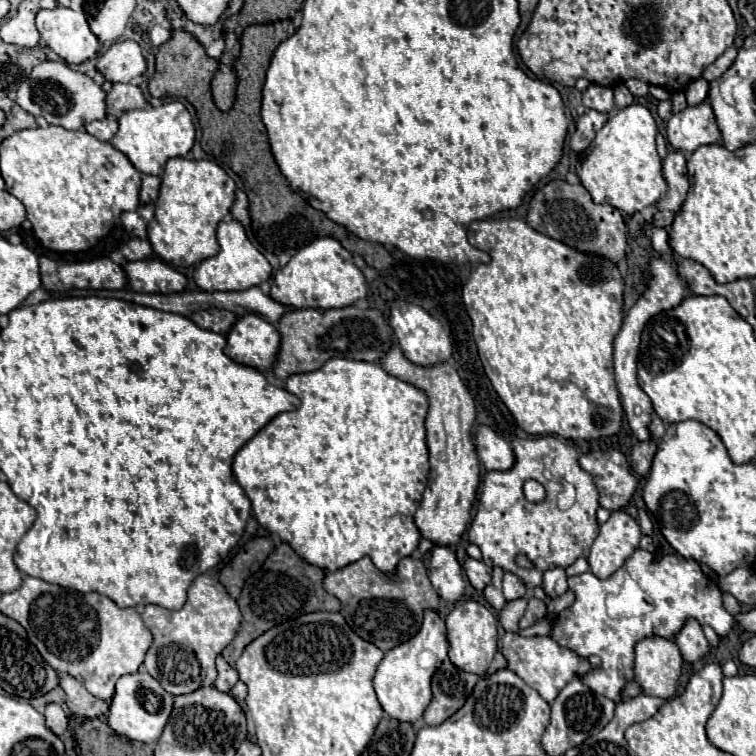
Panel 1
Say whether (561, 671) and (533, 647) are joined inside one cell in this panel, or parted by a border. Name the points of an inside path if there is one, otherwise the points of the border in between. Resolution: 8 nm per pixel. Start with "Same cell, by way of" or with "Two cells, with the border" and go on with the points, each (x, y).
Same cell, by way of (561, 667), (547, 654)

